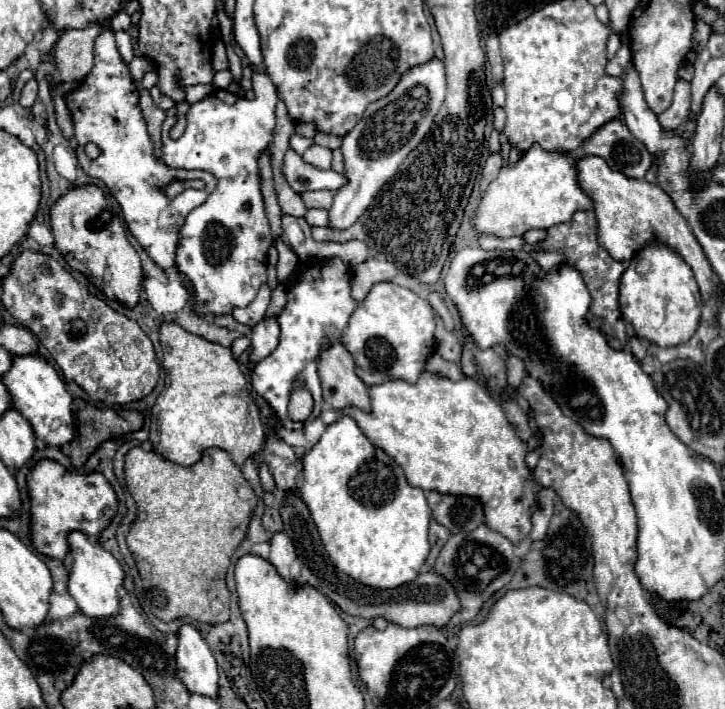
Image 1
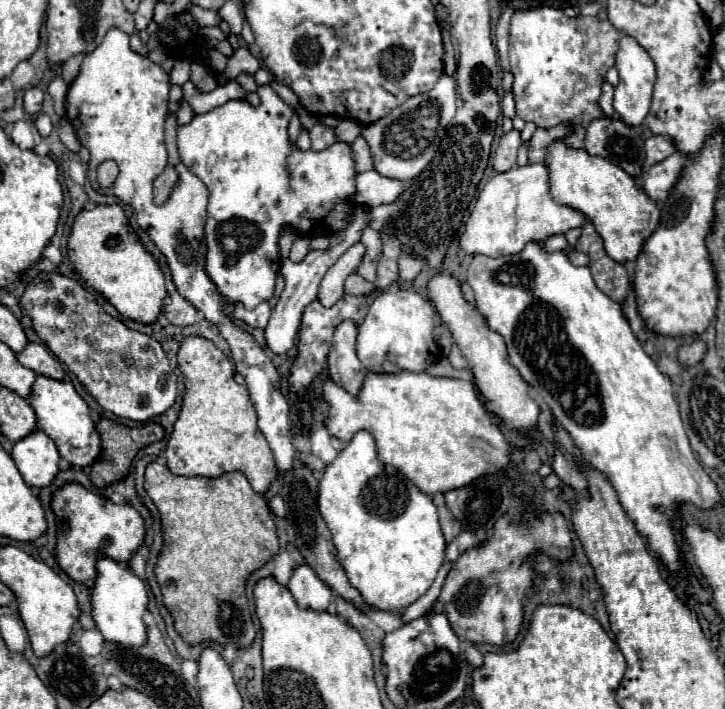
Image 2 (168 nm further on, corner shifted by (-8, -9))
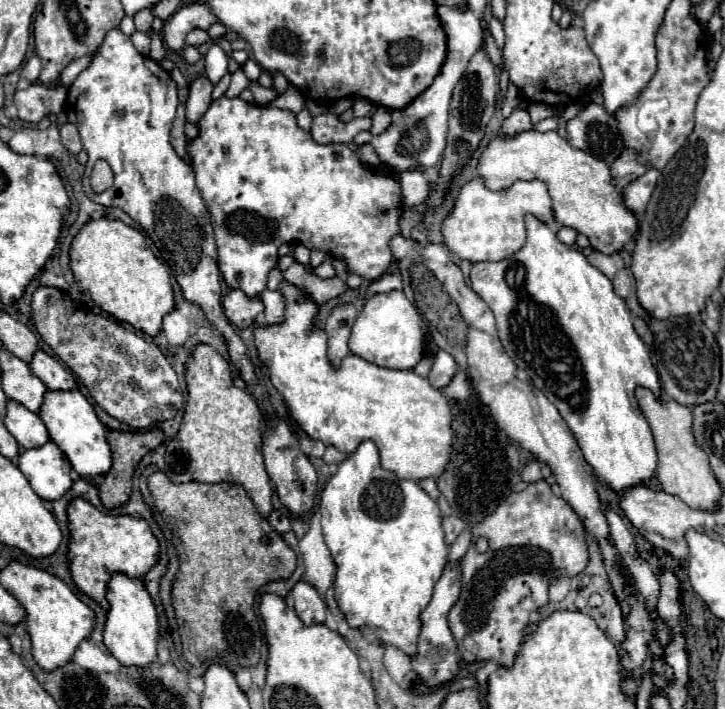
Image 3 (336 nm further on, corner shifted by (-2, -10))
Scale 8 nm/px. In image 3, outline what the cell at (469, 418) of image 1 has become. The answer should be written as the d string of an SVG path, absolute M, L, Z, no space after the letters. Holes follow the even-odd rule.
M287 280L279 284L279 292L285 300L283 322L259 326L253 334L257 354L267 366L269 378L273 386L281 392L293 420L313 440L321 440L325 446L335 446L345 454L355 452L363 440L373 440L381 454L381 466L405 480L441 476L441 472L445 472L445 464L449 462L449 444L453 442L453 430L449 428L449 400L439 390L435 390L427 382L427 378L417 376L413 370L381 368L363 360L357 354L345 356L341 366L333 368L327 358L327 336L321 328L315 328L315 318L319 312L317 304L307 292Z

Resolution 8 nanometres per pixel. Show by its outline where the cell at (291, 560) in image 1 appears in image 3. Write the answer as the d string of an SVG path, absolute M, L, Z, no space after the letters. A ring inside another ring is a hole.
M297 582L293 592L293 606L297 616L307 624L323 624L325 622L325 614L327 614L327 604L323 602L323 598L319 596L319 592L307 584L307 582Z

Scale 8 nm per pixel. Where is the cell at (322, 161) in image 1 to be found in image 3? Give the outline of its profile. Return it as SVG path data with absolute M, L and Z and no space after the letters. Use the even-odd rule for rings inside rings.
M219 98L219 100L213 100L209 110L205 112L205 116L201 118L199 122L199 136L195 140L189 140L189 156L193 158L193 170L195 170L195 180L197 180L197 186L201 188L201 194L203 194L203 200L205 200L205 206L209 208L209 214L211 214L211 220L213 220L213 226L215 226L215 240L217 240L217 264L219 264L219 270L223 274L223 280L231 286L231 288L239 288L243 290L249 298L261 294L265 290L265 284L267 284L267 274L271 268L277 266L277 248L281 244L287 244L285 240L301 240L303 246L307 246L309 250L321 250L325 252L327 256L335 256L335 258L341 258L347 268L349 268L349 274L357 274L361 276L365 282L373 282L377 278L381 278L387 268L391 266L391 252L389 252L389 236L395 236L399 232L399 218L401 218L401 212L403 212L403 198L401 198L401 186L399 182L393 178L391 174L391 168L385 168L385 166L379 166L379 168L367 168L359 156L349 150L345 144L317 144L309 132L305 132L303 128L297 126L297 116L295 112L291 110L281 110L281 108L273 108L273 106L257 106L257 104L249 104L241 98Z

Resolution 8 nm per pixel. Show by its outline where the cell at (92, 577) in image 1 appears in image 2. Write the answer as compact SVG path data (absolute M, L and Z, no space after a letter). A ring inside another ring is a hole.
M99 557L97 563L97 579L91 587L91 607L93 607L93 621L97 629L103 633L107 641L119 643L123 647L139 647L145 643L145 623L143 613L147 611L147 589L145 583L131 573L131 569L119 561L109 557Z

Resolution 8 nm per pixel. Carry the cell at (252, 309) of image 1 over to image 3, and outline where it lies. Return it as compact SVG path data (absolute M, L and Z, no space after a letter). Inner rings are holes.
M231 290L223 298L223 312L235 328L245 330L263 316L263 302L259 298L249 298L241 290Z

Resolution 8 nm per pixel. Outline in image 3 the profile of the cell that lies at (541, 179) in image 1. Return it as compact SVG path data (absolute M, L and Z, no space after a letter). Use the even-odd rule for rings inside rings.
M475 178L465 186L461 186L453 210L443 220L441 224L443 242L449 248L449 252L455 254L459 260L497 262L509 258L513 252L517 252L523 246L523 236L525 236L523 218L529 212L535 214L541 222L553 220L547 188L539 180L529 180L529 182L519 180L507 190L491 192L481 184L481 180Z

